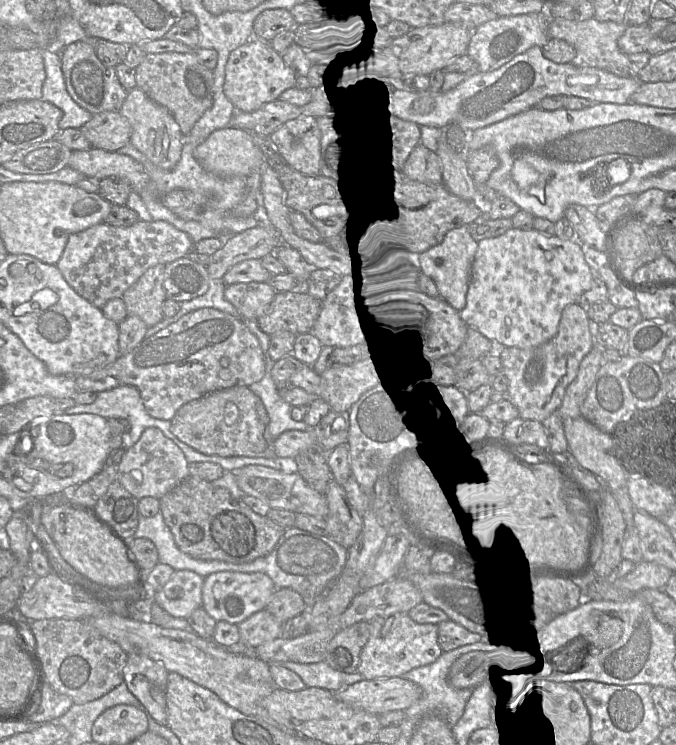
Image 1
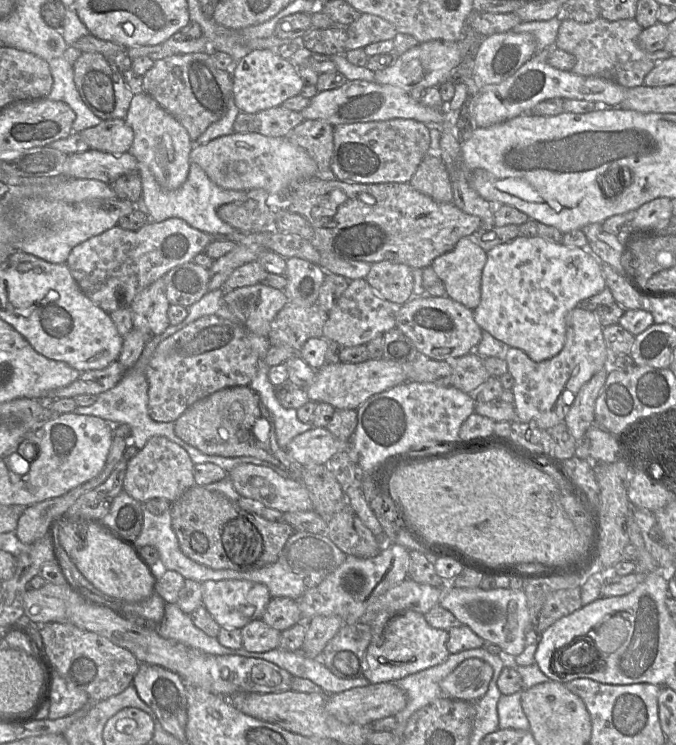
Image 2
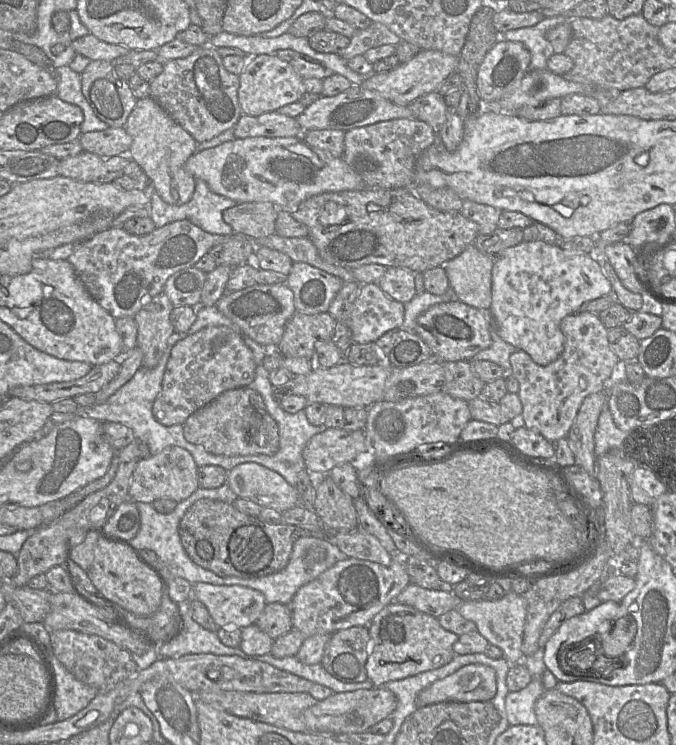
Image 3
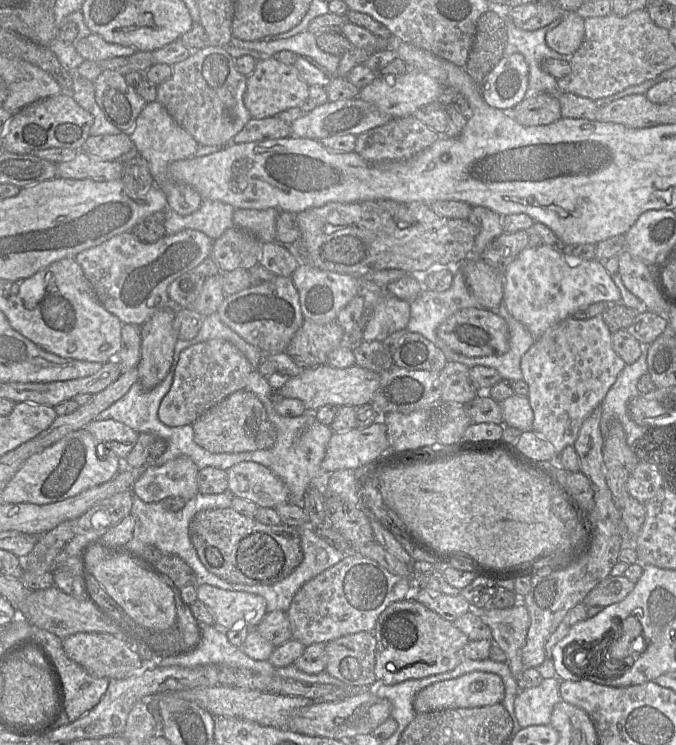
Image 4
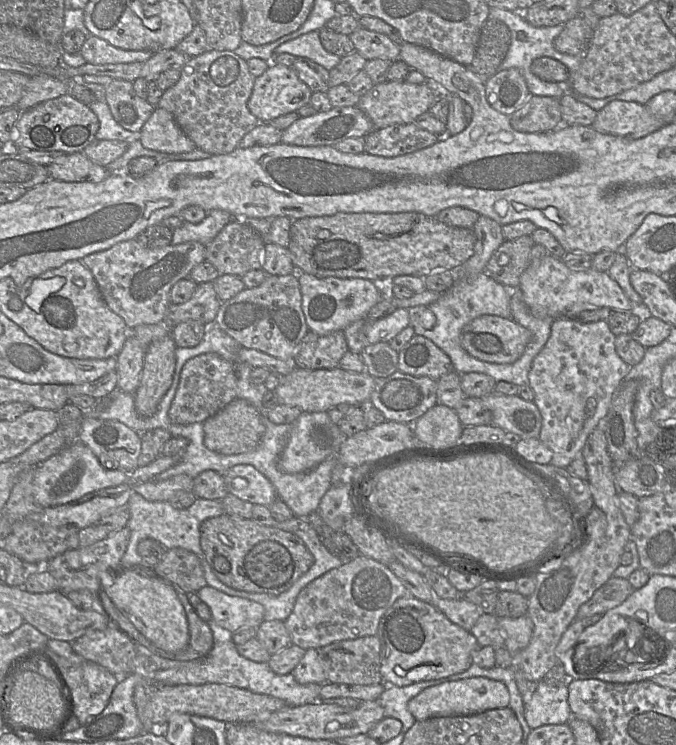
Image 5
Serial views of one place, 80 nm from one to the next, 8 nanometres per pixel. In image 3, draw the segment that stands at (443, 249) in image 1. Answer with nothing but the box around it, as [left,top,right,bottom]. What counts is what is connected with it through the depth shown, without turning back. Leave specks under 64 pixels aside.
[443,244,493,309]

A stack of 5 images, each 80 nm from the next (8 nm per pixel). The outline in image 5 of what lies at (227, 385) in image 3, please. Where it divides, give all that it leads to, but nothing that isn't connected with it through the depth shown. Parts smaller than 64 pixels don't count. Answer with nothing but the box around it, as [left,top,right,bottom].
[168,353,237,424]

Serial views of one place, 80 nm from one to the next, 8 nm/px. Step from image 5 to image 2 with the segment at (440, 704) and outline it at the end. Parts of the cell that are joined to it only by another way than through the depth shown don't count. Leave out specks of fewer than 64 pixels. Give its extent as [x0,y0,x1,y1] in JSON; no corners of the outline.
[440,658,493,702]

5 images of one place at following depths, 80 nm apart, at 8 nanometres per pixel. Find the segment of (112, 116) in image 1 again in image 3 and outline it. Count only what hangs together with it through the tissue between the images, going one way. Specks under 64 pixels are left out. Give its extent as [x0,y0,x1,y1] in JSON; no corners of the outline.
[79,127,132,157]

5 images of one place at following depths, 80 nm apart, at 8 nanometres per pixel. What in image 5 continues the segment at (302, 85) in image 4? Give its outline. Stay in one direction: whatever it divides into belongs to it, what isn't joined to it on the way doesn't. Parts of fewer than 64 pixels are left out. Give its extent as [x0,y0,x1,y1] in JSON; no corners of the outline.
[247,63,312,122]

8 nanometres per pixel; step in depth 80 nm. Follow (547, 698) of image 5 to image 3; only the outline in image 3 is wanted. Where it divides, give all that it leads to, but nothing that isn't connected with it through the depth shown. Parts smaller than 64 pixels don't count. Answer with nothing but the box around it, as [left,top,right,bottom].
[505,677,545,725]

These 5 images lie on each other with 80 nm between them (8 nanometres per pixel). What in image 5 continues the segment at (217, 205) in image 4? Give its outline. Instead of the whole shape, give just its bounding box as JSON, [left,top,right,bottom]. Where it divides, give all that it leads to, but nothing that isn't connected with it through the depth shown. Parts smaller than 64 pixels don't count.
[172,209,235,246]

